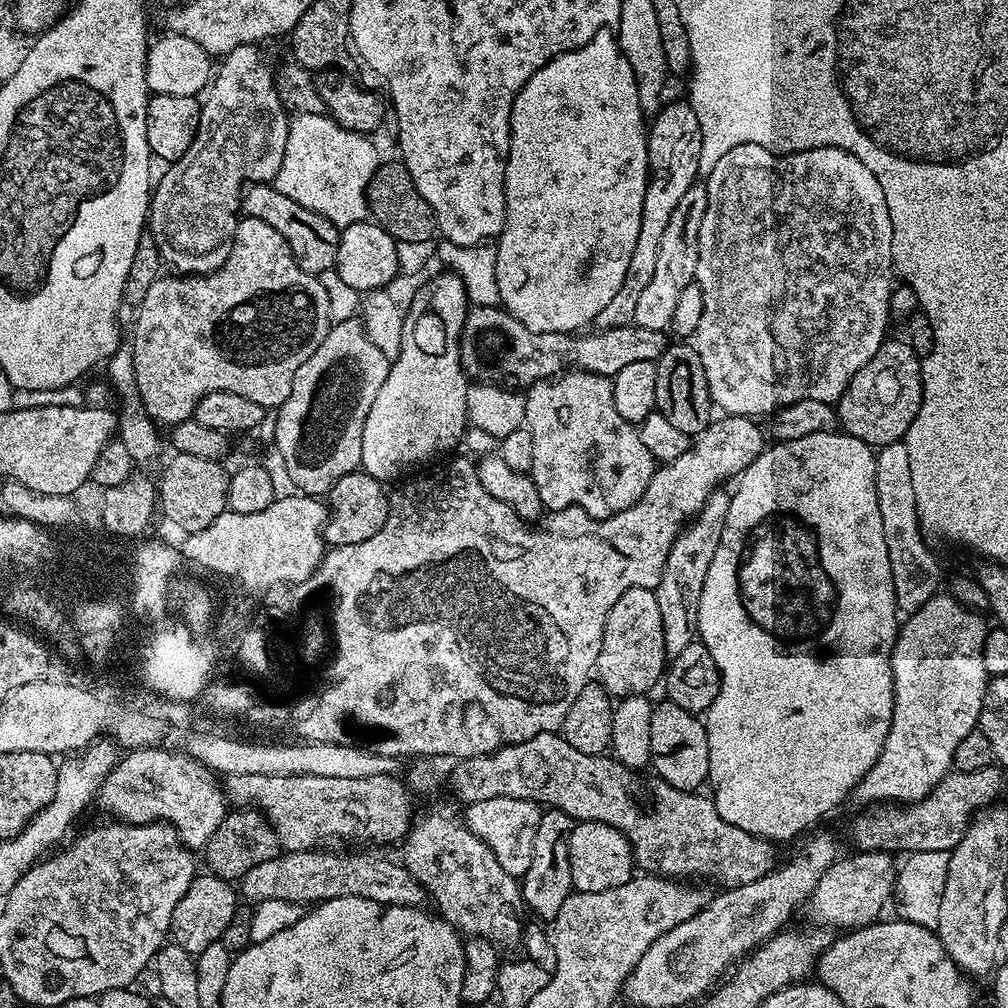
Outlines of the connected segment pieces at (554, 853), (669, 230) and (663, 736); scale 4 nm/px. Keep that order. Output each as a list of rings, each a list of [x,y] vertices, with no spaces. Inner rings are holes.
[[[548,810],[541,815],[536,827],[532,861],[522,877],[522,891],[525,905],[529,909],[532,907],[545,922],[555,920],[558,910],[562,910],[562,902],[566,902],[574,890],[570,878],[570,834],[573,823],[567,813]]]
[[[697,182],[686,190],[686,194],[674,206],[674,215],[662,234],[662,243],[658,246],[658,263],[650,282],[638,297],[638,306],[634,309],[632,323],[646,326],[646,330],[664,332],[674,318],[674,309],[678,303],[678,294],[686,286],[694,283],[698,270],[698,226],[702,226],[702,214],[706,214],[708,190],[703,183]]]
[[[667,698],[661,700],[661,704],[657,703],[655,707],[653,707],[652,717],[650,718],[650,754],[652,755],[652,759],[650,761],[651,767],[653,769],[656,767],[657,774],[661,776],[659,779],[663,781],[663,783],[674,786],[683,792],[697,791],[697,789],[701,787],[699,784],[702,782],[705,783],[705,781],[708,780],[708,771],[710,770],[710,746],[708,745],[708,730],[705,721],[701,719],[697,713],[682,710],[682,706],[678,706],[673,700],[669,700]]]

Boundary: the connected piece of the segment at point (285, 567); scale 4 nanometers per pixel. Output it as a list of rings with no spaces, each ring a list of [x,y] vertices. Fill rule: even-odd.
[[[295,494],[296,496],[281,495],[266,510],[258,510],[258,514],[238,514],[225,511],[217,520],[210,522],[206,530],[198,530],[187,537],[182,544],[182,551],[189,561],[201,564],[212,572],[221,572],[236,581],[240,576],[248,580],[248,572],[256,576],[256,580],[304,580],[313,579],[314,573],[324,559],[326,551],[326,539],[324,537],[324,525],[328,522],[330,511],[323,499],[307,494]]]

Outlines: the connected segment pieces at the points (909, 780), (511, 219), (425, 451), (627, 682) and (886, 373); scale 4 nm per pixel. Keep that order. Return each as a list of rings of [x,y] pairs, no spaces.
[[[937,594],[899,625],[896,645],[892,648],[892,721],[888,737],[874,766],[854,789],[854,796],[861,800],[861,805],[895,802],[897,805],[907,806],[926,798],[926,794],[930,794],[930,790],[934,790],[934,786],[938,786],[940,779],[952,768],[958,742],[962,742],[966,734],[977,731],[982,698],[990,679],[986,666],[982,663],[982,642],[989,630],[989,625],[984,624],[983,618],[979,611],[968,609],[949,594]]]
[[[605,30],[594,34],[590,42],[572,52],[555,56],[549,64],[543,64],[522,86],[512,104],[512,118],[508,134],[508,161],[504,175],[506,194],[506,218],[504,228],[495,241],[496,273],[498,274],[499,303],[511,316],[518,318],[522,326],[535,332],[579,333],[595,321],[596,315],[614,298],[618,286],[630,270],[630,254],[634,254],[634,242],[638,242],[638,226],[642,226],[642,198],[646,198],[645,183],[648,178],[648,128],[646,113],[638,98],[638,86],[634,70],[620,49],[617,33]]]
[[[443,270],[436,277],[421,285],[414,304],[406,309],[404,329],[401,334],[401,352],[388,365],[388,377],[382,382],[382,390],[374,397],[374,406],[366,414],[366,426],[362,426],[362,462],[360,468],[369,472],[375,480],[399,481],[407,468],[424,464],[439,452],[448,452],[464,439],[469,427],[467,392],[469,377],[460,362],[460,335],[468,317],[470,305],[462,278],[451,270]]]
[[[631,588],[614,602],[602,634],[602,650],[594,672],[612,698],[642,696],[661,683],[669,663],[666,638],[662,634],[662,614],[651,588]]]
[[[892,338],[885,339],[880,349],[870,358],[870,362],[866,362],[866,366],[859,368],[854,374],[854,378],[850,378],[846,390],[840,395],[840,399],[835,405],[839,427],[847,435],[866,442],[876,450],[882,449],[896,440],[903,440],[922,406],[924,391],[922,390],[922,374],[920,373],[921,363],[921,356],[915,353],[908,342],[903,339],[901,341],[892,340]]]

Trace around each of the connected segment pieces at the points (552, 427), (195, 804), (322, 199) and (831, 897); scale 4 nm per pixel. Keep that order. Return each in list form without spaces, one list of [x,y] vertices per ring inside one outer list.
[[[568,370],[531,385],[524,396],[524,402],[524,424],[534,438],[534,466],[530,475],[538,486],[545,509],[557,512],[563,508],[581,508],[594,520],[605,520],[634,506],[634,502],[642,498],[658,464],[642,443],[639,427],[618,414],[609,377]]]
[[[151,746],[131,749],[117,761],[102,783],[98,793],[98,804],[105,808],[112,816],[117,816],[117,821],[125,825],[133,824],[155,824],[163,822],[171,824],[180,834],[181,840],[193,850],[200,850],[207,845],[208,840],[222,826],[225,816],[228,815],[230,808],[226,803],[225,793],[216,785],[217,777],[199,761],[189,758],[176,752],[171,752],[164,746]]]
[[[295,113],[288,122],[286,152],[274,181],[276,188],[294,202],[322,213],[336,227],[367,219],[370,178],[382,160],[370,140],[365,133],[344,129],[327,114]]]
[[[856,852],[851,855],[832,864],[808,897],[806,909],[813,925],[825,930],[864,928],[867,924],[877,923],[882,916],[880,911],[887,906],[891,896],[893,899],[898,875],[898,864],[892,861],[895,859],[886,852]]]

